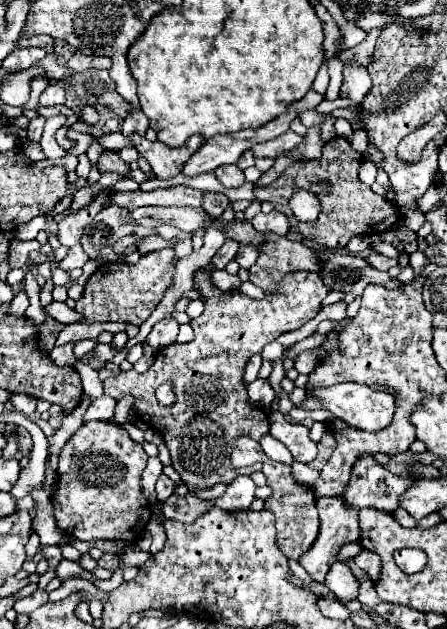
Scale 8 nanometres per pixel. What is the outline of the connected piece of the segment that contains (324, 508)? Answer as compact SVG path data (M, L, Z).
M343 496L317 498L317 510L319 510L319 520L321 520L321 530L319 530L315 544L301 556L299 564L313 576L313 580L323 582L327 576L327 568L331 568L331 564L337 560L339 548L349 542L359 540L359 522L357 522L357 510L347 508L347 504L343 504Z

